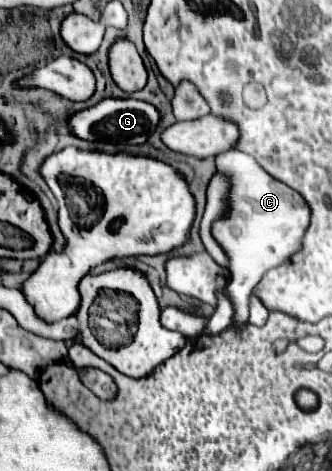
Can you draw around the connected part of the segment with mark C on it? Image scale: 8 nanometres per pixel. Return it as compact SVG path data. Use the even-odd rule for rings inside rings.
M229 150L219 154L215 158L215 164L217 172L223 172L231 178L231 192L227 216L221 222L215 222L213 236L231 260L227 296L235 308L233 326L243 326L249 320L249 294L253 286L257 286L265 270L281 266L281 262L285 262L289 254L297 254L297 250L301 250L301 238L305 238L305 232L309 228L311 210L309 206L305 206L301 194L261 170L261 166L257 166L257 160L249 154Z

